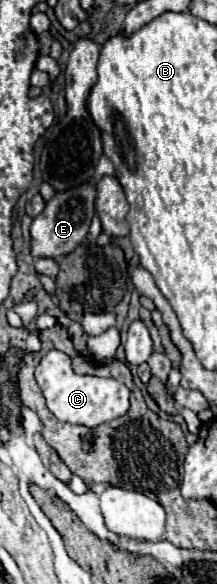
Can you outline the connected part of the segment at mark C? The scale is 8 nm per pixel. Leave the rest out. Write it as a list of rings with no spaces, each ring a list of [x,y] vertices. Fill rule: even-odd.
[[[58,349],[48,351],[40,359],[40,363],[36,365],[36,381],[44,393],[48,409],[58,421],[76,423],[84,427],[98,427],[102,423],[122,417],[130,409],[130,403],[128,403],[130,389],[122,381],[100,379],[94,375],[78,375],[74,373],[72,357]]]

